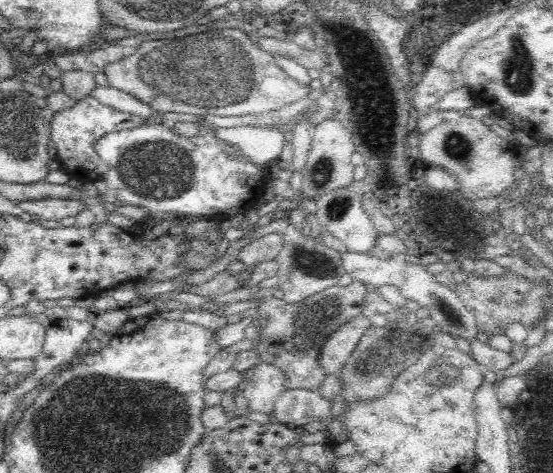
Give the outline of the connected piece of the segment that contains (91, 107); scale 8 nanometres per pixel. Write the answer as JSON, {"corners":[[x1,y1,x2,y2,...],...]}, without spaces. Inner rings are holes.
{"corners":[[91,96,83,98,72,108,55,113,47,125,53,158,69,177,82,182,97,181,108,171,108,165,95,153,94,143,107,133,133,129,143,122,141,117,104,106]]}

